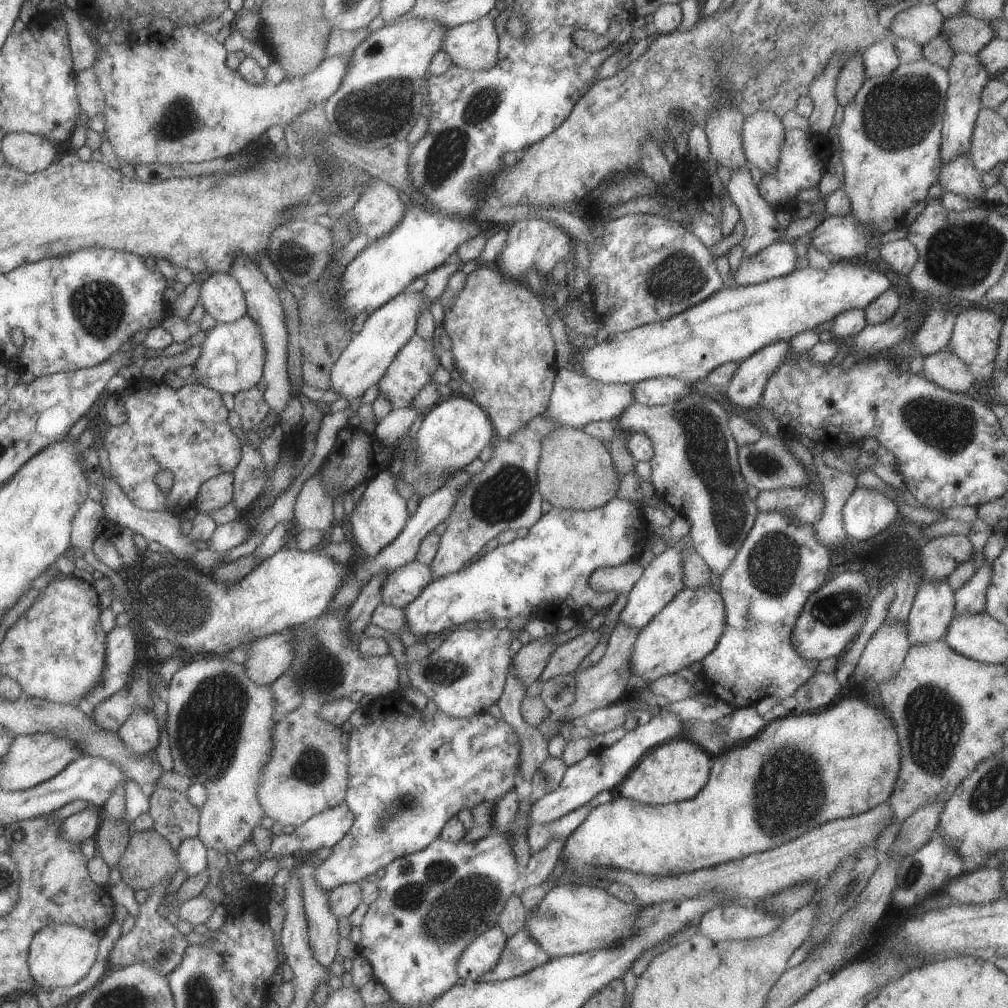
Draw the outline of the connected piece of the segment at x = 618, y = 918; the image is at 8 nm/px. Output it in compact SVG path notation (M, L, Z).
M576 883L558 884L547 891L535 911L528 912L525 928L552 959L579 955L605 949L630 937L635 928L637 913L641 911L640 906L644 905L622 902L602 887Z

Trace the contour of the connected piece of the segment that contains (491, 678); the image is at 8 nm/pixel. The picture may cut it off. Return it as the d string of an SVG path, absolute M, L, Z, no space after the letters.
M530 619L519 631L511 631L506 627L450 631L448 638L428 658L407 660L405 665L410 685L423 692L428 700L434 700L448 716L464 718L487 711L503 693L514 655L510 643L514 638L520 638L520 631L523 630L539 638L556 635L559 629L556 622Z

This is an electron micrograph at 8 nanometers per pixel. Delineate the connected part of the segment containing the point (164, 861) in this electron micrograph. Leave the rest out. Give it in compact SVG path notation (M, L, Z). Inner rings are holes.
M132 831L129 845L124 856L121 856L118 870L121 872L121 880L134 892L137 890L150 890L162 885L165 881L172 880L176 870L181 868L181 862L177 850L158 831Z

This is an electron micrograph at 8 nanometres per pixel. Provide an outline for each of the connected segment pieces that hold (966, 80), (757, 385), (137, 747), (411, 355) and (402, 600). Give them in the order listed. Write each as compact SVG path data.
M955 53L949 72L949 87L946 97L946 112L941 130L941 157L945 165L953 158L968 155L971 152L971 136L976 127L981 109L981 94L990 79L988 70L984 68L978 57L968 53Z
M780 341L765 346L745 358L727 386L726 396L736 406L751 409L761 404L771 374L787 359L790 343Z
M135 709L135 712L125 720L125 723L117 730L124 746L136 754L155 749L160 740L155 715L147 709Z
M414 333L377 382L380 395L383 394L390 400L393 409L413 408L415 396L433 380L434 371L440 366L439 358L434 350L434 342L424 340L418 333Z
M418 560L405 564L387 574L382 585L382 603L403 610L432 581L432 571L428 565Z

